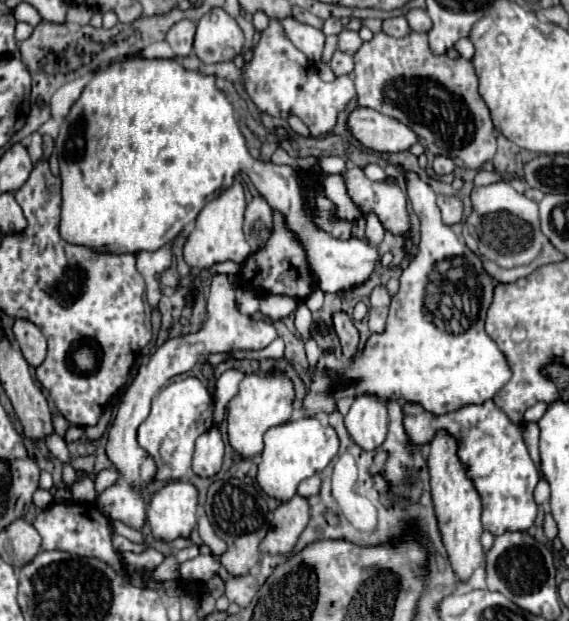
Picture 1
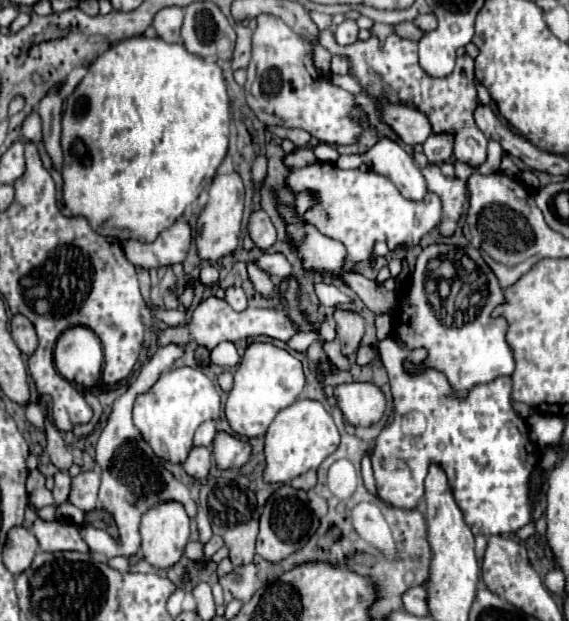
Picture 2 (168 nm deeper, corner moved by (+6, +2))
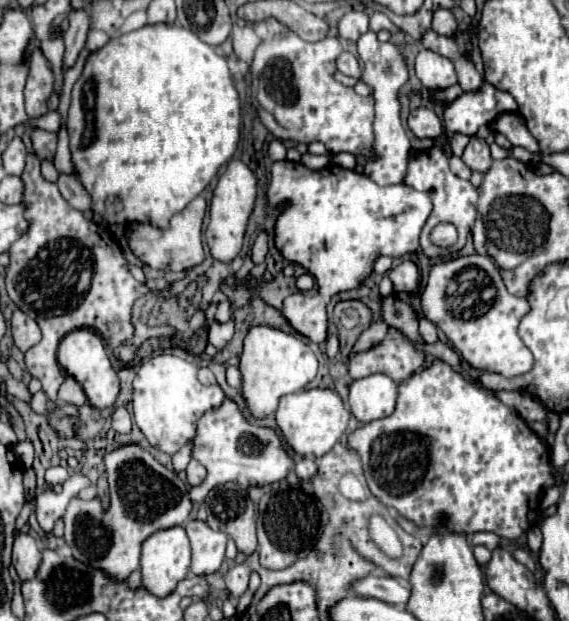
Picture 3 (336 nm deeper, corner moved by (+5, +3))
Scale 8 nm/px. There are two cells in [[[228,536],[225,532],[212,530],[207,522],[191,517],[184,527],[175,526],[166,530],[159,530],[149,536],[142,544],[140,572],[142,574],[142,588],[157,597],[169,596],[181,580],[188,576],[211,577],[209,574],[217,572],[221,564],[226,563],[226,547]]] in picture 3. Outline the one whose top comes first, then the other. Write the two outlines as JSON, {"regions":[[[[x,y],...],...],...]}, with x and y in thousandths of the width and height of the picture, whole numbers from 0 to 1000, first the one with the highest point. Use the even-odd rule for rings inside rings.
{"regions":[[[[336,833],[323,844],[337,887],[334,923],[344,928],[371,929],[388,908],[397,907],[401,863],[395,857],[373,853],[364,841]]],[[[308,847],[292,853],[279,853],[262,863],[250,876],[246,900],[246,921],[250,924],[250,947],[276,961],[297,960],[318,934],[330,931],[334,908],[337,905],[337,887],[332,866],[325,858],[325,849]]]]}

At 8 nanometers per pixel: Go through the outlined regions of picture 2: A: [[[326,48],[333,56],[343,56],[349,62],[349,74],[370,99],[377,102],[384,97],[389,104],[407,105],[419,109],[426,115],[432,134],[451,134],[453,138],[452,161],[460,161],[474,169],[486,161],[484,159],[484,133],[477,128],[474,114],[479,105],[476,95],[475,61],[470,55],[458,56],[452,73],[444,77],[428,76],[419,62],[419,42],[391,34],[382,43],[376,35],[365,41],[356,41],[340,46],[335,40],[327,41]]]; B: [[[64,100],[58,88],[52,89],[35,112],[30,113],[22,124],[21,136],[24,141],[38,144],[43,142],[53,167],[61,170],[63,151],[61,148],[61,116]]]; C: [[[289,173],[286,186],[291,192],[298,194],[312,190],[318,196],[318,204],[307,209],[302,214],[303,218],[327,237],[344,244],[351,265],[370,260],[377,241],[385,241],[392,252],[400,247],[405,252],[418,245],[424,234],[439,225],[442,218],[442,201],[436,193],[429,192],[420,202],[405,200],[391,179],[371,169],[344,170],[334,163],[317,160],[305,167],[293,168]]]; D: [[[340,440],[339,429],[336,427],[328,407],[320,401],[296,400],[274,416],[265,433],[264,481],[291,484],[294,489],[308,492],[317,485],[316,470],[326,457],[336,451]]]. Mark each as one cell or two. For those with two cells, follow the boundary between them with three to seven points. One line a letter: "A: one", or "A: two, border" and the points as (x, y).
A: one
B: two, border (36, 111), (41, 122), (41, 141)
C: one
D: two, border (315, 470), (311, 469), (296, 476), (291, 483)

